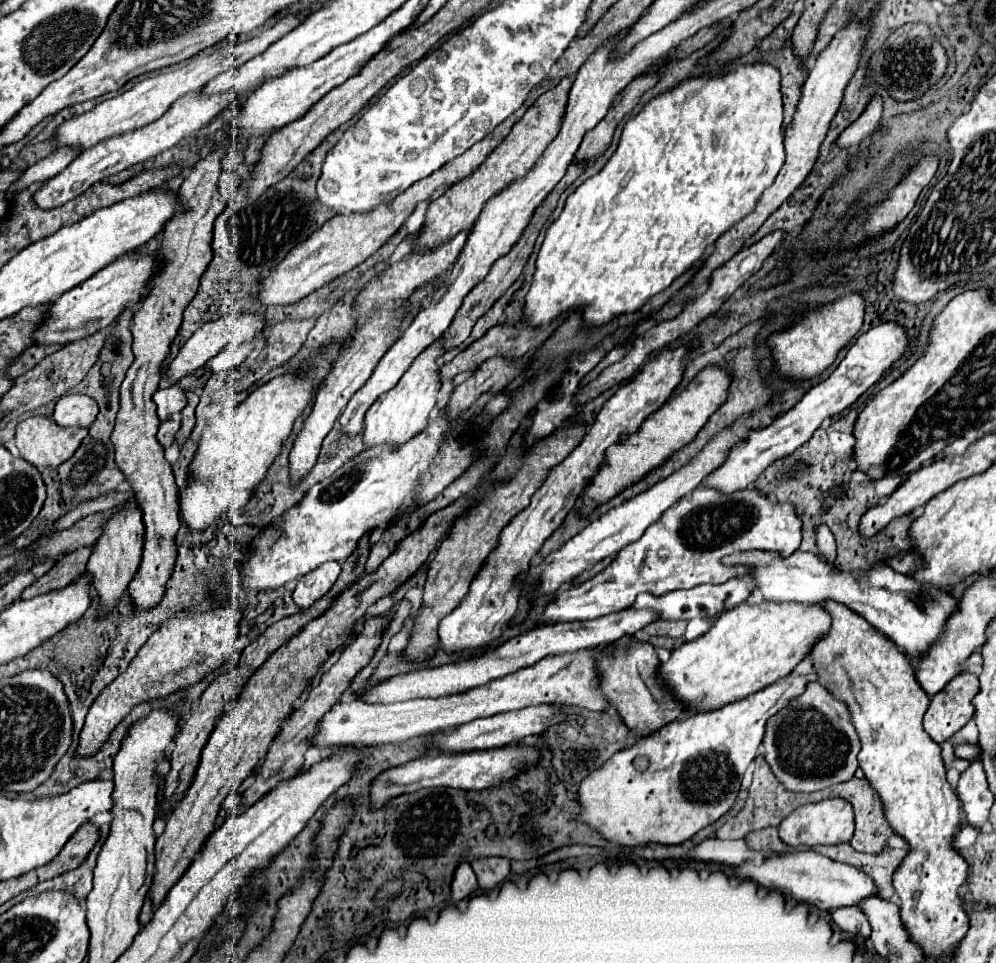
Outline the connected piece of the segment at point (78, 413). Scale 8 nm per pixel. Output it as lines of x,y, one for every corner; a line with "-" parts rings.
65,394
59,398
53,420
59,426
81,426
89,428
97,418
97,402
85,394

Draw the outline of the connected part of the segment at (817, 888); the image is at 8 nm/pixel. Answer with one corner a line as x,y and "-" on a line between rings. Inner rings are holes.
813,850
809,852
795,852
795,854
781,854
769,856
761,866
755,864
741,864
735,868
741,878
755,880
765,888
775,888
791,894
797,902
809,902
819,910
833,910
841,906
859,906
863,900
877,896
877,884
871,876
861,872
855,866
835,862
825,858

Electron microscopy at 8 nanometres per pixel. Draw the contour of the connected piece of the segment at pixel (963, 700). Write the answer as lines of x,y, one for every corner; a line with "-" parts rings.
957,674
937,696
931,698
923,726
927,734
943,744
955,732
959,732
975,714
971,704
979,692
979,678
975,674

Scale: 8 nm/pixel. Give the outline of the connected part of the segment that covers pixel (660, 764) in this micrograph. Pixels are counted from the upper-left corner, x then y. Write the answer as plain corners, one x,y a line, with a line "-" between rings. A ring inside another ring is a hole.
793,672
783,680
739,700
729,706
723,706
715,712
701,712
685,716
683,720
675,720
669,726
661,728
657,734
641,738
637,744
623,748
621,752
613,754
609,762
599,768
595,774
587,776
587,780
579,788
579,800
583,812
579,820
589,824
593,830
601,832
605,840
621,846
639,846
639,844
681,844
697,834
701,828
713,824
721,818
737,800
741,776
747,766
753,762
757,748
765,734
765,724
771,716
779,710
787,708
791,700
799,698
805,692
809,682
817,682
817,672
-
637,756
647,756
649,766
647,770
637,770
633,760

